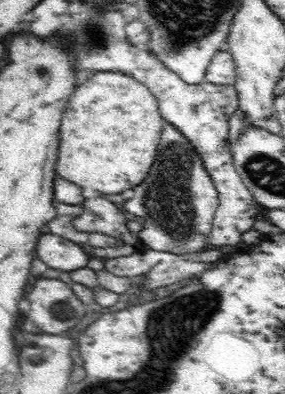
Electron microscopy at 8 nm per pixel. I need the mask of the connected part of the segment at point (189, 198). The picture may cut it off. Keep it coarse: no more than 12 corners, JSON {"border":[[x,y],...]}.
{"border":[[166,120],[156,160],[124,208],[145,248],[196,256],[218,191]]}

